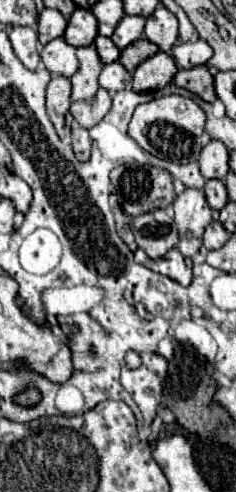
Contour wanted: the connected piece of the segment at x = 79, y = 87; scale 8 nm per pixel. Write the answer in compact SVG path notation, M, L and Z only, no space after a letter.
M84 46L76 50L80 68L70 78L72 82L72 100L92 100L98 86L98 76L102 72L102 62L94 50L94 46Z

